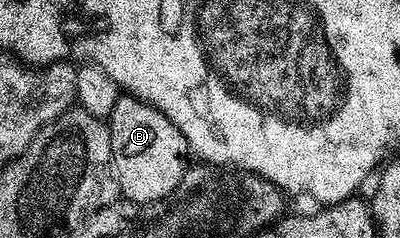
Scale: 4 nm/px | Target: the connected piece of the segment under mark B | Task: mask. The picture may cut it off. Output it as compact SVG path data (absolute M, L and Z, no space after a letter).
M123 94L119 96L113 112L108 120L110 140L112 141L112 157L114 158L114 176L118 178L118 190L129 202L145 205L159 203L162 199L169 199L174 190L180 185L188 166L192 152L186 139L176 129L172 121L164 113L160 113L149 103L143 102L134 96Z

